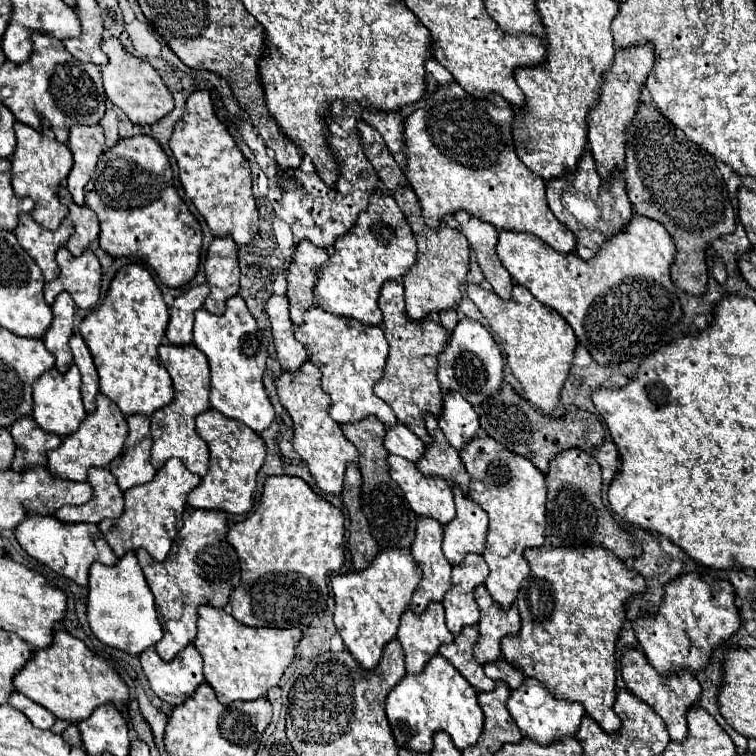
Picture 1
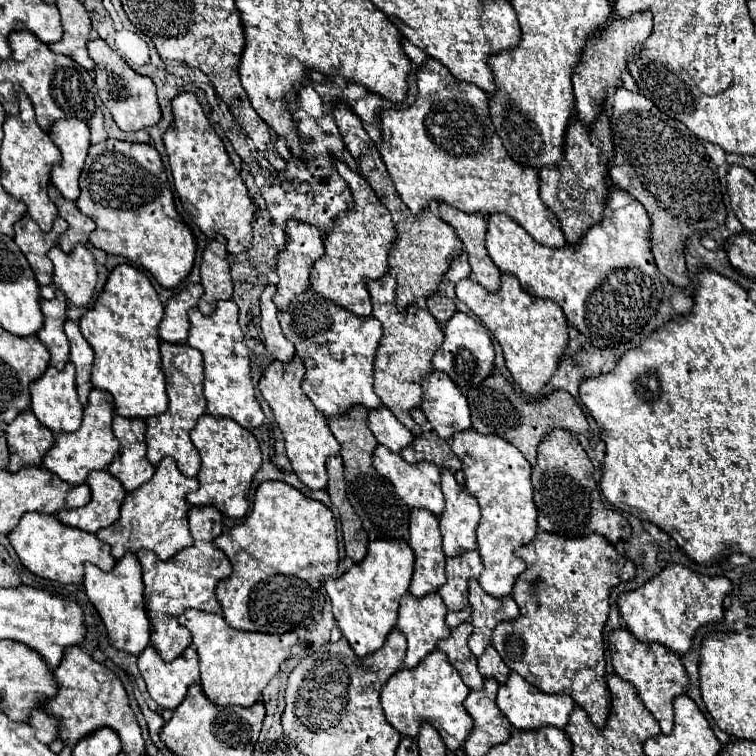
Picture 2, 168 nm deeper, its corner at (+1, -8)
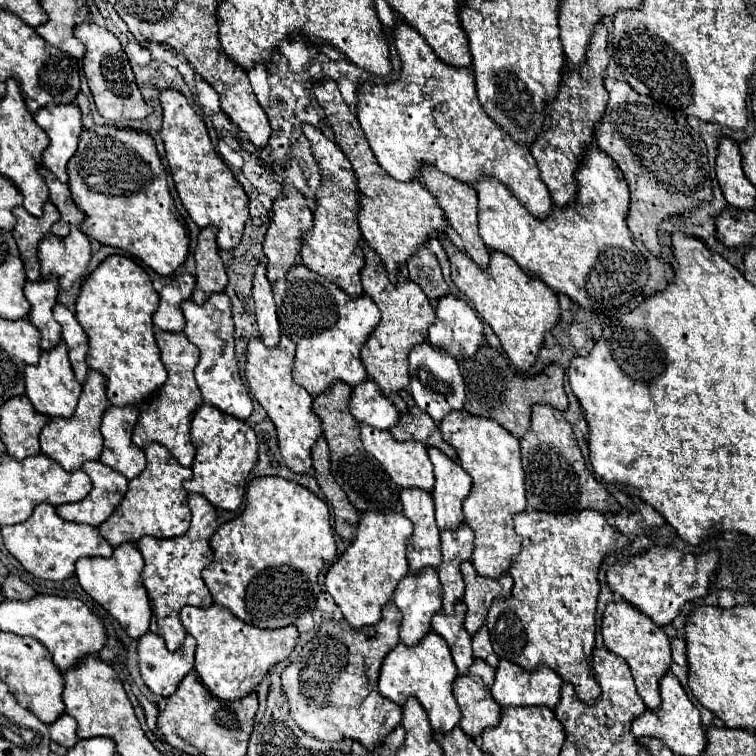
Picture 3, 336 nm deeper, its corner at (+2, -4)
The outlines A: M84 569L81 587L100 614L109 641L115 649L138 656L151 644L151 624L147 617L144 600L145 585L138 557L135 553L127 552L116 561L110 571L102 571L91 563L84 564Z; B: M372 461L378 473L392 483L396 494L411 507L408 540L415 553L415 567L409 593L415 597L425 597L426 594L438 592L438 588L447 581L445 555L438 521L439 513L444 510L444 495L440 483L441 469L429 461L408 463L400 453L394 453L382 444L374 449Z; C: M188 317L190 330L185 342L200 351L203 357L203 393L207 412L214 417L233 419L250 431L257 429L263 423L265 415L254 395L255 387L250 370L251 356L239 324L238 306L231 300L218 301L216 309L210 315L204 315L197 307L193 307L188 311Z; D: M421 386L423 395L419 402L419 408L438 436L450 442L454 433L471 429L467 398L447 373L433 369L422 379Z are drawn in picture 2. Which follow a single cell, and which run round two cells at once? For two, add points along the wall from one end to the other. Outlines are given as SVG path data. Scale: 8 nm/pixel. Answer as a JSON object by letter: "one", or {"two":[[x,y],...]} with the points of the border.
{"A":"one","B":{"two":[[411,508],[422,506],[428,508],[437,516]]},"C":"one","D":"one"}

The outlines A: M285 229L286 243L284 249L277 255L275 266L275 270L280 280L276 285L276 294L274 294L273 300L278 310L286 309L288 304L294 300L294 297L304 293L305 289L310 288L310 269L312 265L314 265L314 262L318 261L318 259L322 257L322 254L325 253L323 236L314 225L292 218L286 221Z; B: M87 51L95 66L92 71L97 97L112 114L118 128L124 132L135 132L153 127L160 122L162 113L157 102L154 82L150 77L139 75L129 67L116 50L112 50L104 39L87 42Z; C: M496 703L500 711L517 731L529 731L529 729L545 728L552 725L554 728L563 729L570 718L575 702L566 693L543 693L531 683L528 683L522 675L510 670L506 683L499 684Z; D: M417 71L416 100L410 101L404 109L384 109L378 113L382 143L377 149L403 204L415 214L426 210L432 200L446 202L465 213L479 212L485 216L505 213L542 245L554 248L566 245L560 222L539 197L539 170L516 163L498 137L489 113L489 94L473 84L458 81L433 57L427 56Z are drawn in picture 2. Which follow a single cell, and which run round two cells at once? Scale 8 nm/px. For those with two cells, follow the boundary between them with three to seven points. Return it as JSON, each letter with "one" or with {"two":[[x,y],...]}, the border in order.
{"A":"one","B":"one","C":"one","D":"one"}

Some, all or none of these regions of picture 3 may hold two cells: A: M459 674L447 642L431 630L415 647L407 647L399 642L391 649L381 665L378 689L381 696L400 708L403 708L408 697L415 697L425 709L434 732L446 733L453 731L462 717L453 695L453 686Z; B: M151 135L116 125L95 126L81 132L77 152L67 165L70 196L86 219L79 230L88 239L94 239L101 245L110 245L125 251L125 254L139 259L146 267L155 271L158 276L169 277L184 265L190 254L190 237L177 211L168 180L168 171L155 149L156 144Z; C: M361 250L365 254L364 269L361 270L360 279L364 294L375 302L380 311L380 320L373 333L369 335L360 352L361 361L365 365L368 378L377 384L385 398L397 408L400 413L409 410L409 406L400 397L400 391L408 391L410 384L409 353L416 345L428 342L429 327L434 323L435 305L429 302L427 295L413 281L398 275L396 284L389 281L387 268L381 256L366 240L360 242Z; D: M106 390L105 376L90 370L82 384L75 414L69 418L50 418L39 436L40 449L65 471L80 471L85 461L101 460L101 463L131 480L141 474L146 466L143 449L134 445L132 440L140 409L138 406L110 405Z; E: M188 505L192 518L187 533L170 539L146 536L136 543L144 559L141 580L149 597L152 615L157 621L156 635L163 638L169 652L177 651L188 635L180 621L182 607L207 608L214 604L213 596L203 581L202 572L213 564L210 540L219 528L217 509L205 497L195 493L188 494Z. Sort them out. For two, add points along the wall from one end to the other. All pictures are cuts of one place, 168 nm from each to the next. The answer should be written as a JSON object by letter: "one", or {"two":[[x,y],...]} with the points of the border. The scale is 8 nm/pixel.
{"A":"one","B":"one","C":"one","D":{"two":[[110,405],[102,414],[99,427],[103,439],[102,450],[99,455],[100,459]]},"E":"one"}

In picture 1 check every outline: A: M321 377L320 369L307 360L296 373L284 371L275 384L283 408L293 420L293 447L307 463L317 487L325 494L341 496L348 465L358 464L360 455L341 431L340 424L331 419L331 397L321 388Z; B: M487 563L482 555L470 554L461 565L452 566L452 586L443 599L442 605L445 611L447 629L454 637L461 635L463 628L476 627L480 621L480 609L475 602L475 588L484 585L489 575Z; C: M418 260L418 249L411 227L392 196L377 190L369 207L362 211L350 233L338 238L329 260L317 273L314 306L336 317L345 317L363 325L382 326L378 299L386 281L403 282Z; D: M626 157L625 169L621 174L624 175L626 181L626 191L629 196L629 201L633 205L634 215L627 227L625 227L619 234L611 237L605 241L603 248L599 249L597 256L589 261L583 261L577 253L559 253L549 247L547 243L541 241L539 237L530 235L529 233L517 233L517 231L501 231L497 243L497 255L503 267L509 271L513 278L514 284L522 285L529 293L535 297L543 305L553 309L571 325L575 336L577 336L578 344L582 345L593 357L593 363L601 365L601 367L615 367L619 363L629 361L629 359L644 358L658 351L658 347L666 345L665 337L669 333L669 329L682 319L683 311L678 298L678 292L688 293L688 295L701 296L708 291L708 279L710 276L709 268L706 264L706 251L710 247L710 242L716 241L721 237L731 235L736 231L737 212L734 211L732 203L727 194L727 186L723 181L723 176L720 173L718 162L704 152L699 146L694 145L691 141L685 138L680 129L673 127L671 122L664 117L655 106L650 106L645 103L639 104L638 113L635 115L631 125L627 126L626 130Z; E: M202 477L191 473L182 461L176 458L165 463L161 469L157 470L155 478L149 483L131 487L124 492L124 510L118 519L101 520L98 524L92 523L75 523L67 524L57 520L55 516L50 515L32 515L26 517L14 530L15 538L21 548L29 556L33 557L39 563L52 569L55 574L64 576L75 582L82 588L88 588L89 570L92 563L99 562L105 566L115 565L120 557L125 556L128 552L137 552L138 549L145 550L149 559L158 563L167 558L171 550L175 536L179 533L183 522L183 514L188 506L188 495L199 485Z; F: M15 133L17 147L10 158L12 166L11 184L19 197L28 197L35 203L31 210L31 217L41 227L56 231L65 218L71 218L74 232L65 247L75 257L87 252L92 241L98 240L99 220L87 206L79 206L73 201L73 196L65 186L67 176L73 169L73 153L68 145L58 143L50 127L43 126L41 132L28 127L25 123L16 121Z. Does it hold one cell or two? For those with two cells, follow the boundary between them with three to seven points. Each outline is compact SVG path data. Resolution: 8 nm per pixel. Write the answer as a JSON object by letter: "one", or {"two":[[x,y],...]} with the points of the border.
{"A":"one","B":"one","C":"one","D":{"two":[[634,214],[657,220],[670,235],[676,249],[670,278],[679,290]]},"E":{"two":[[98,524],[97,527],[106,544],[118,558]]},"F":{"two":[[64,185],[58,189],[58,199],[68,209],[68,217]]}}

